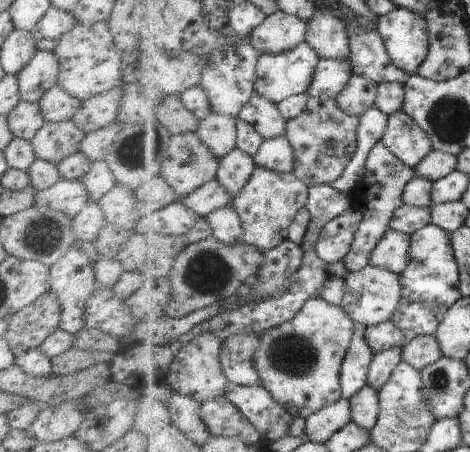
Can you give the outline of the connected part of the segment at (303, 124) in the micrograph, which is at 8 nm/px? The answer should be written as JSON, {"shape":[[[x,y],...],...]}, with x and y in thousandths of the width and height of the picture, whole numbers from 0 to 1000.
{"shape":[[[660,212],[645,254],[611,272],[611,301],[632,343],[632,374],[623,387],[660,416],[706,407],[728,394],[762,334],[762,285],[768,272],[768,259],[730,246],[719,221]]]}

